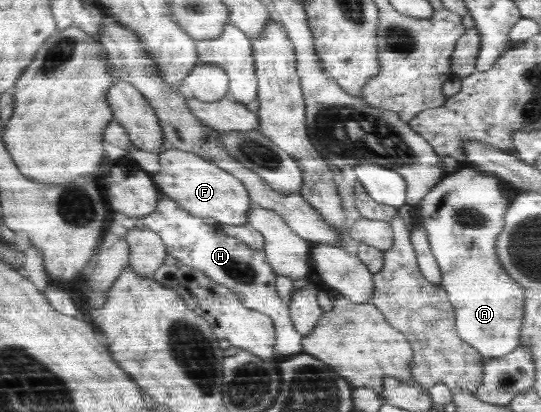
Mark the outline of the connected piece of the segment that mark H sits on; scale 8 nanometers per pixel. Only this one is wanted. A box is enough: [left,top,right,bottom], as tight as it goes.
[136,197,303,362]

